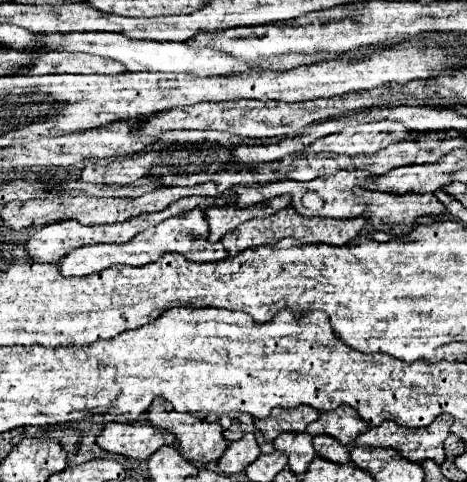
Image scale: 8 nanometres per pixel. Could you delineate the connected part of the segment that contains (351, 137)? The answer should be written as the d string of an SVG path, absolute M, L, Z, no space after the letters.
M378 121L378 123L364 123L356 131L346 133L334 133L316 139L312 145L304 149L304 153L346 153L346 155L358 155L358 153L376 153L388 143L396 139L404 139L408 135L408 127L404 127L398 121Z

